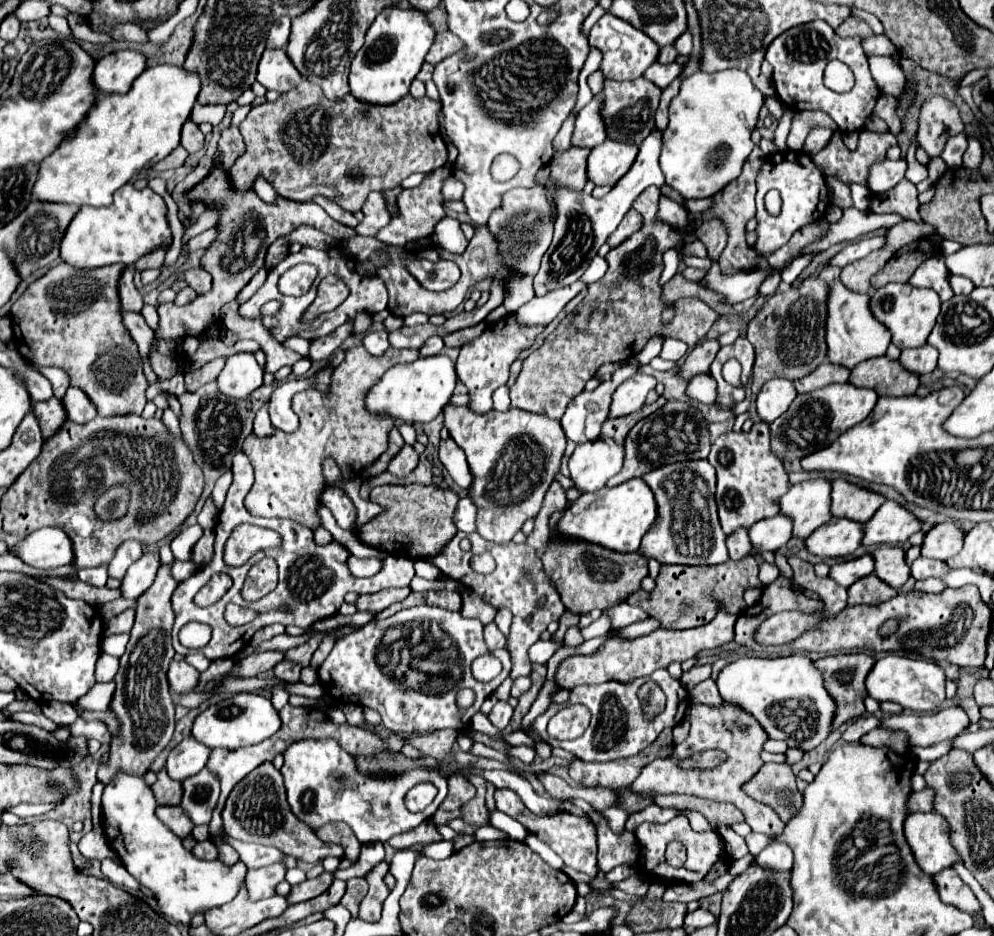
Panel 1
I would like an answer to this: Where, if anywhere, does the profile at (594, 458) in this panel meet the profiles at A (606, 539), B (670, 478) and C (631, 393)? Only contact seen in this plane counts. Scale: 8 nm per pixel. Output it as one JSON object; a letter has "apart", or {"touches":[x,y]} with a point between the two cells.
{"A":{"touches":[595,491]},"B":"apart","C":"apart"}

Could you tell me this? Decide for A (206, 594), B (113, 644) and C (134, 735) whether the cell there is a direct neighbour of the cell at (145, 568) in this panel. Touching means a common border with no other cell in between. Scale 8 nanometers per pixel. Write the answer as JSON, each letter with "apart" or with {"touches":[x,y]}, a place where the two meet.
{"A":"apart","B":"apart","C":{"touches":[151,583]}}

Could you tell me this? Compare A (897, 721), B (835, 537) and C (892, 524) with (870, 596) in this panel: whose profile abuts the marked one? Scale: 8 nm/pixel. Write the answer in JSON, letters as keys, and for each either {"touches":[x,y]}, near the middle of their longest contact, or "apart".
{"A":"apart","B":"apart","C":"apart"}

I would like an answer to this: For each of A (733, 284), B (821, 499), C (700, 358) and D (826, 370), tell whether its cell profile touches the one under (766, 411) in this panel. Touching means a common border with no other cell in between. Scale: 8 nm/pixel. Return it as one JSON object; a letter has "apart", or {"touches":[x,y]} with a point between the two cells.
{"A":"apart","B":"apart","C":"apart","D":{"touches":[795,387]}}

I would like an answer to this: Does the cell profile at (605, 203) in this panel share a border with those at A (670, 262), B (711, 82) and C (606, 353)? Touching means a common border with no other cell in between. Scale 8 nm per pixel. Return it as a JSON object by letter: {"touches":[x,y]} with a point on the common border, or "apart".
{"A":"apart","B":{"touches":[659,157]},"C":{"touches":[641,192]}}

